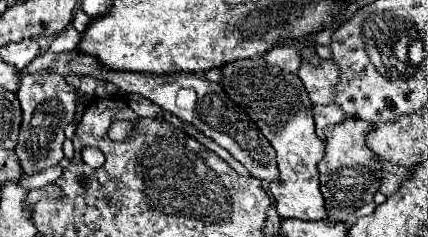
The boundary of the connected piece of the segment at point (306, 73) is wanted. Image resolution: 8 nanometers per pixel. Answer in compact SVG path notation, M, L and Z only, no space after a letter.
M320 60L318 66L312 66L310 62L300 64L298 78L302 80L312 104L330 104L334 86L338 84L338 68L330 60Z

